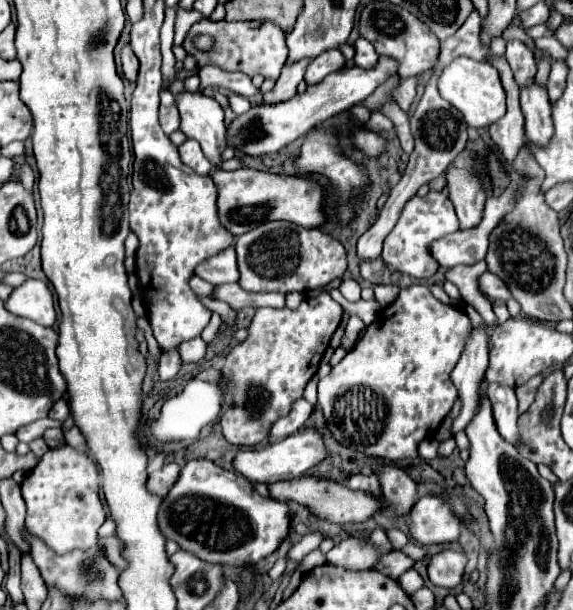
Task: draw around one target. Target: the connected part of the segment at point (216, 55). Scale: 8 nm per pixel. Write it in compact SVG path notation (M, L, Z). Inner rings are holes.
M200 19L190 27L182 47L186 49L188 55L192 55L196 59L196 63L200 67L210 63L210 65L216 65L224 71L240 71L240 73L246 73L248 77L264 75L266 79L274 79L274 81L278 79L278 75L286 63L286 55L288 55L286 33L270 21L232 21L232 23L228 23L228 21ZM198 33L206 33L216 39L214 51L202 53L192 45L194 35L198 35Z

